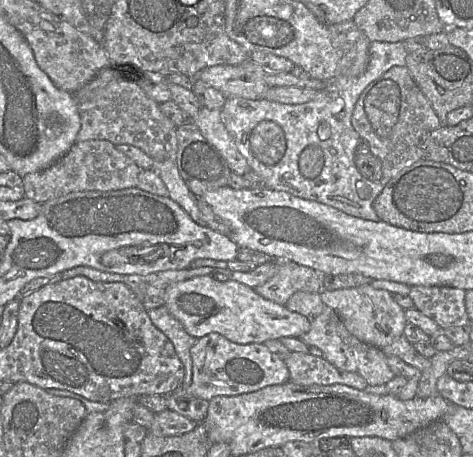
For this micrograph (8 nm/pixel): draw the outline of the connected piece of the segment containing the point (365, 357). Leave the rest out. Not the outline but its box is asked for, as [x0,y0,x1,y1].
[285,292,395,385]

